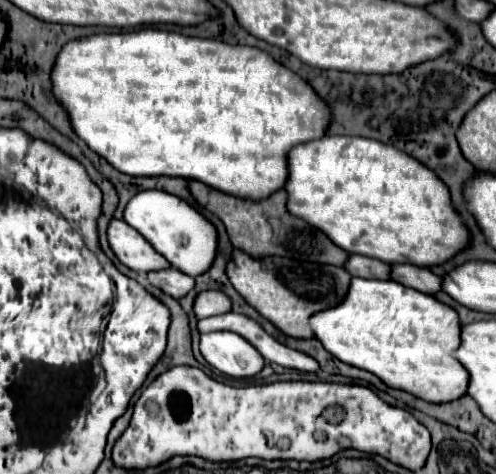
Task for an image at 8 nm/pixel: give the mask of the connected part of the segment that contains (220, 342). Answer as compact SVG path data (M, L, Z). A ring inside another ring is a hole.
M231 332L201 334L199 348L203 358L213 368L233 378L255 376L263 368L261 354L239 334Z

